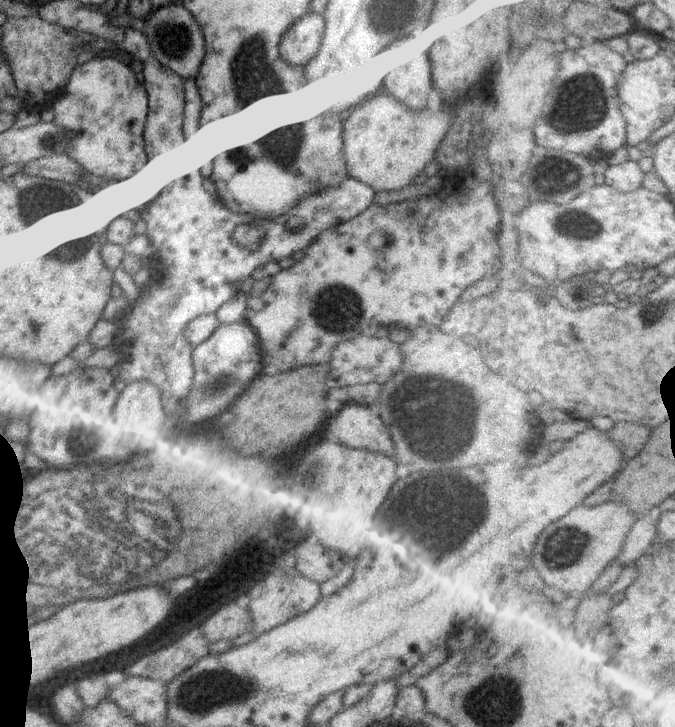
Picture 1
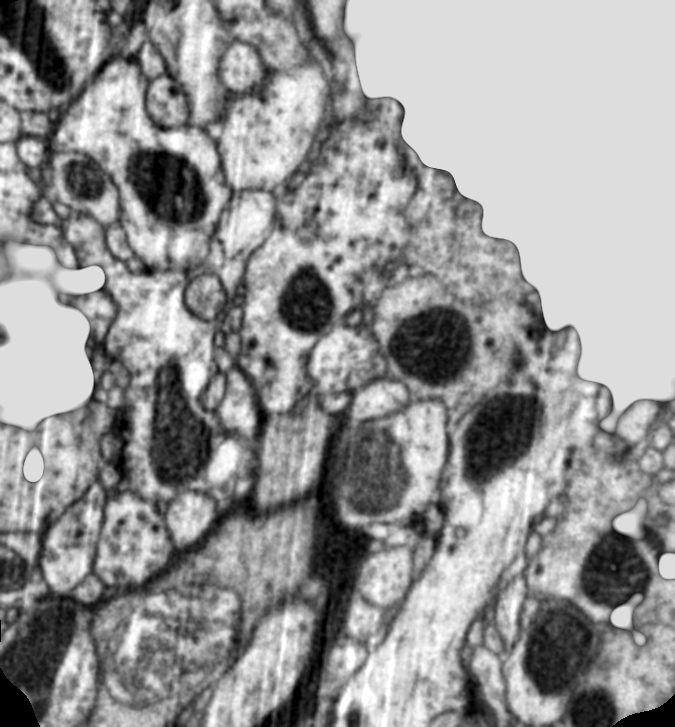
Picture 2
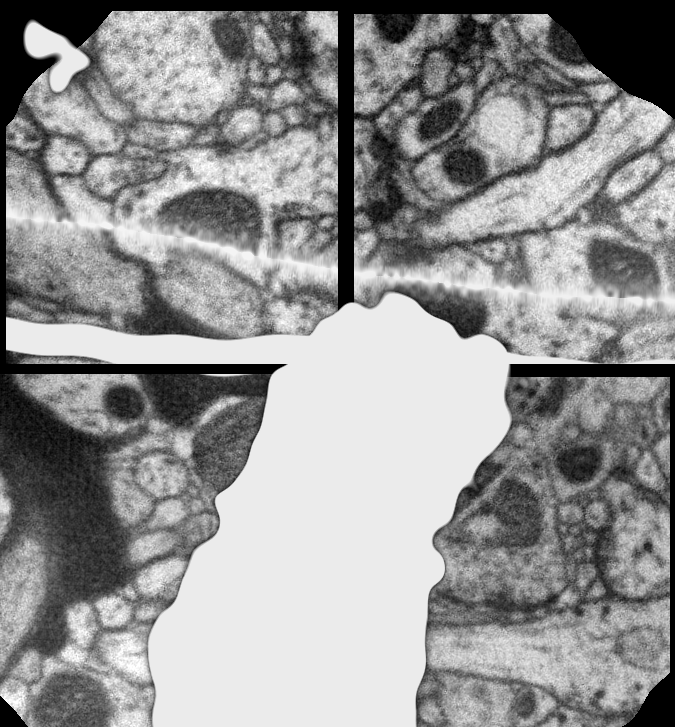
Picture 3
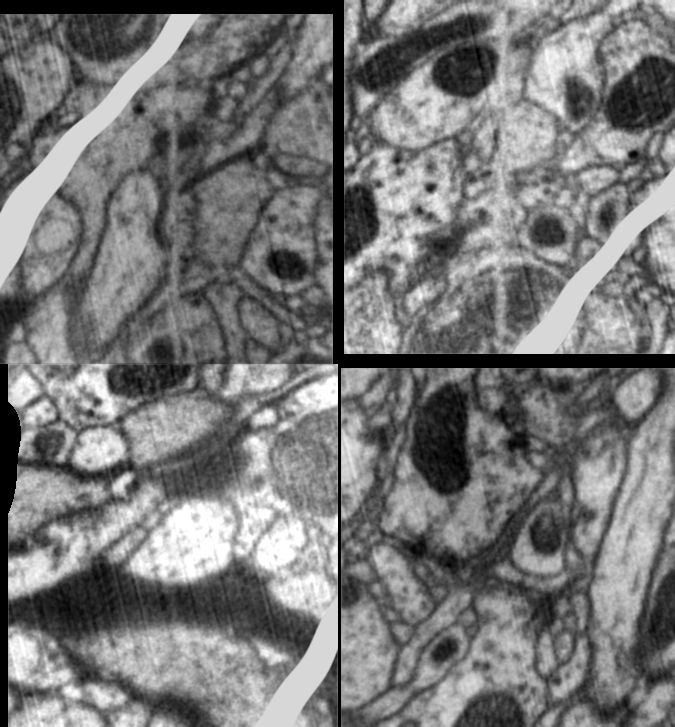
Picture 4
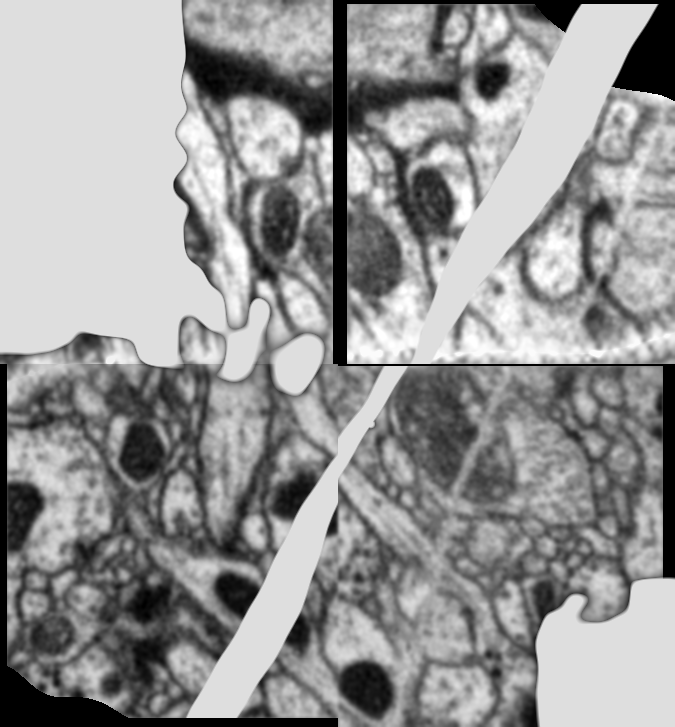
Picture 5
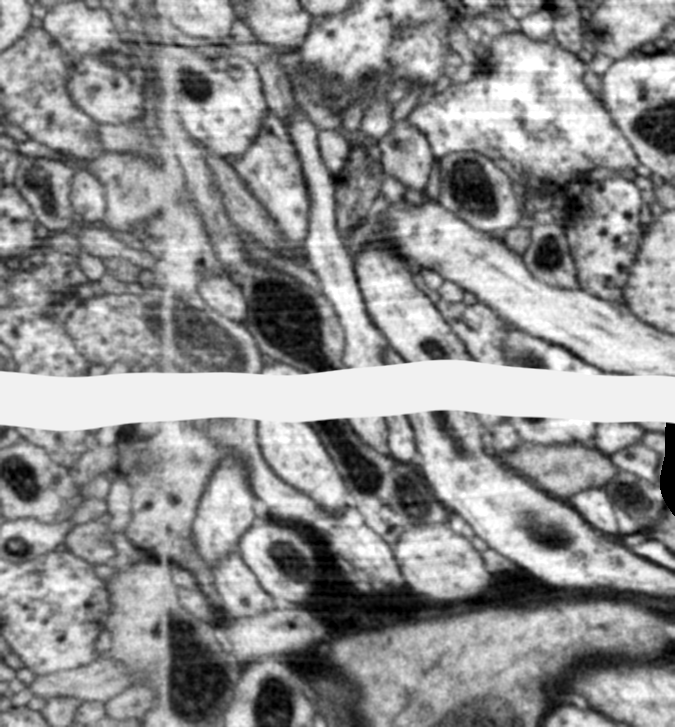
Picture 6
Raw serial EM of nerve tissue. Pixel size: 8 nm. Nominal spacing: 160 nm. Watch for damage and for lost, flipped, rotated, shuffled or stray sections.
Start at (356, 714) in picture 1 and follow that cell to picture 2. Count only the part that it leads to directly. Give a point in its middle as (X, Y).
(510, 601)

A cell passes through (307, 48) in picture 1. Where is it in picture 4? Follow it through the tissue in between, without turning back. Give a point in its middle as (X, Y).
(634, 396)

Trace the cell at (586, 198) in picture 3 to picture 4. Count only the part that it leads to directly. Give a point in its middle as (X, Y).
(618, 585)

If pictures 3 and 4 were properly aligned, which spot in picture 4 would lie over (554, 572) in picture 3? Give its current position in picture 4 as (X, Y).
(630, 321)

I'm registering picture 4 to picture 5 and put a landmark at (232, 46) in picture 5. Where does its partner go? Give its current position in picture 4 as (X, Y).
(140, 608)

